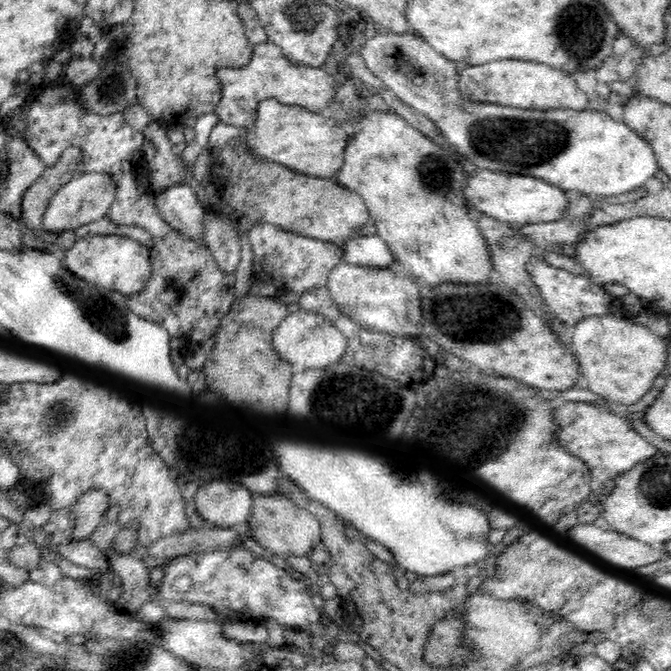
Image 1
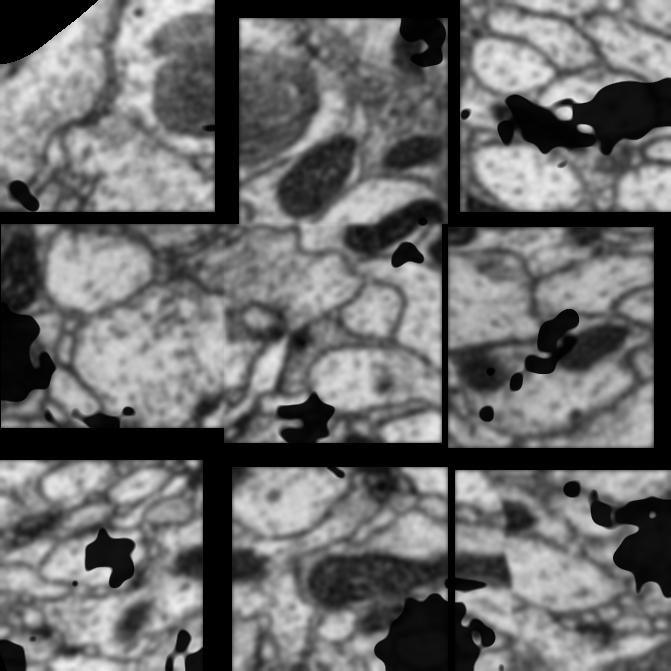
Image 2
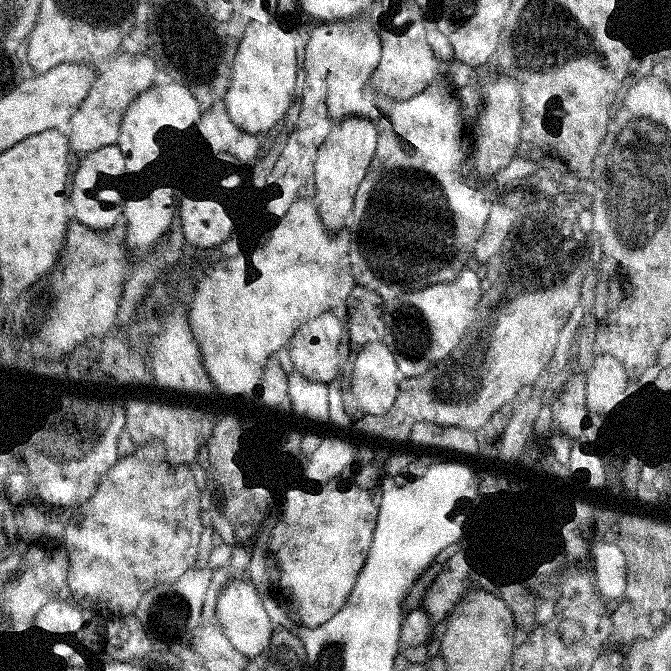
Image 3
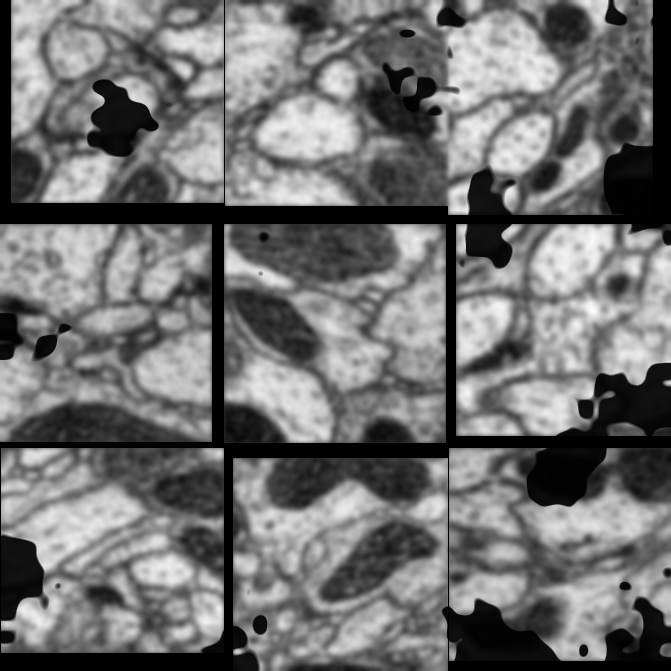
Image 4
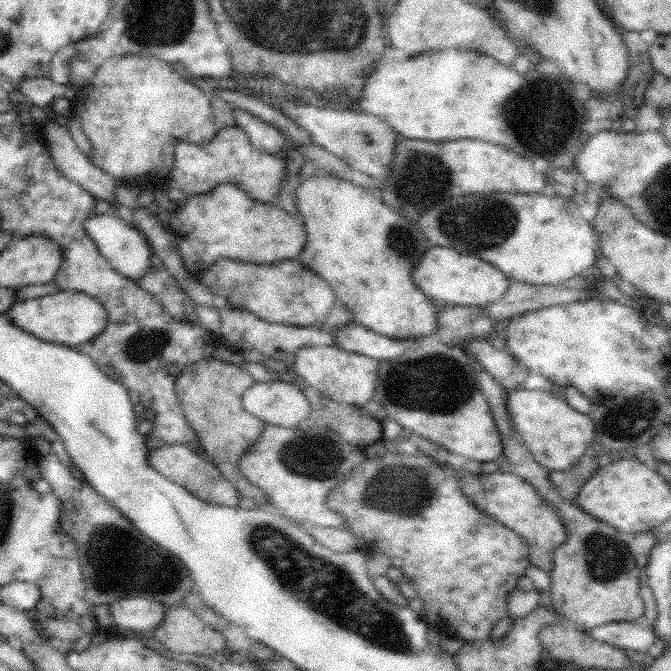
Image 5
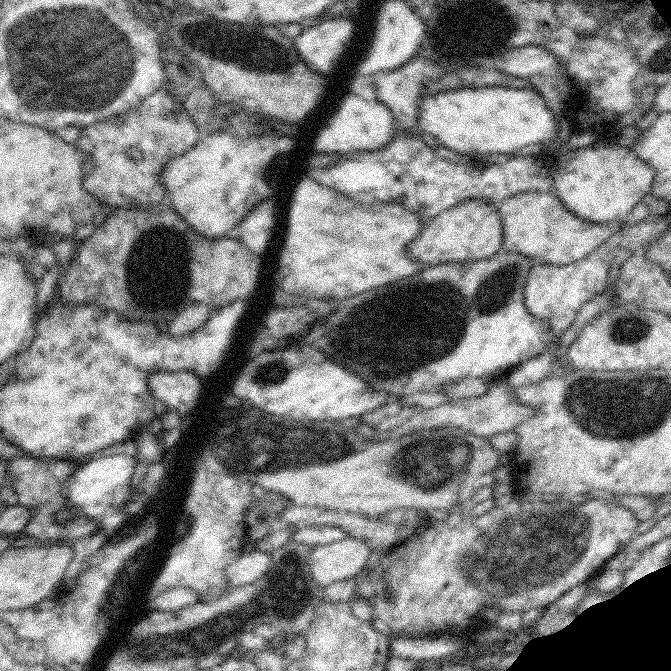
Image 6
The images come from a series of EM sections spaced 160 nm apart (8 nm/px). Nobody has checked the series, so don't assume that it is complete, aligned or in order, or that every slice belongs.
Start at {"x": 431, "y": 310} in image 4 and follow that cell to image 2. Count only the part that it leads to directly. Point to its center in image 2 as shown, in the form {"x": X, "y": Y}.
{"x": 135, "y": 179}

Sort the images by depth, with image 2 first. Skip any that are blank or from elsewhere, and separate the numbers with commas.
2, 4, 6, 3, 1, 5

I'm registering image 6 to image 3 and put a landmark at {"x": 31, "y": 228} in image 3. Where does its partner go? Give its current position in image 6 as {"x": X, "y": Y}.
{"x": 251, "y": 5}

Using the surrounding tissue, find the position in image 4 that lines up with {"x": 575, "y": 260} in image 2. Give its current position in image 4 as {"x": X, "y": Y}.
{"x": 529, "y": 369}

